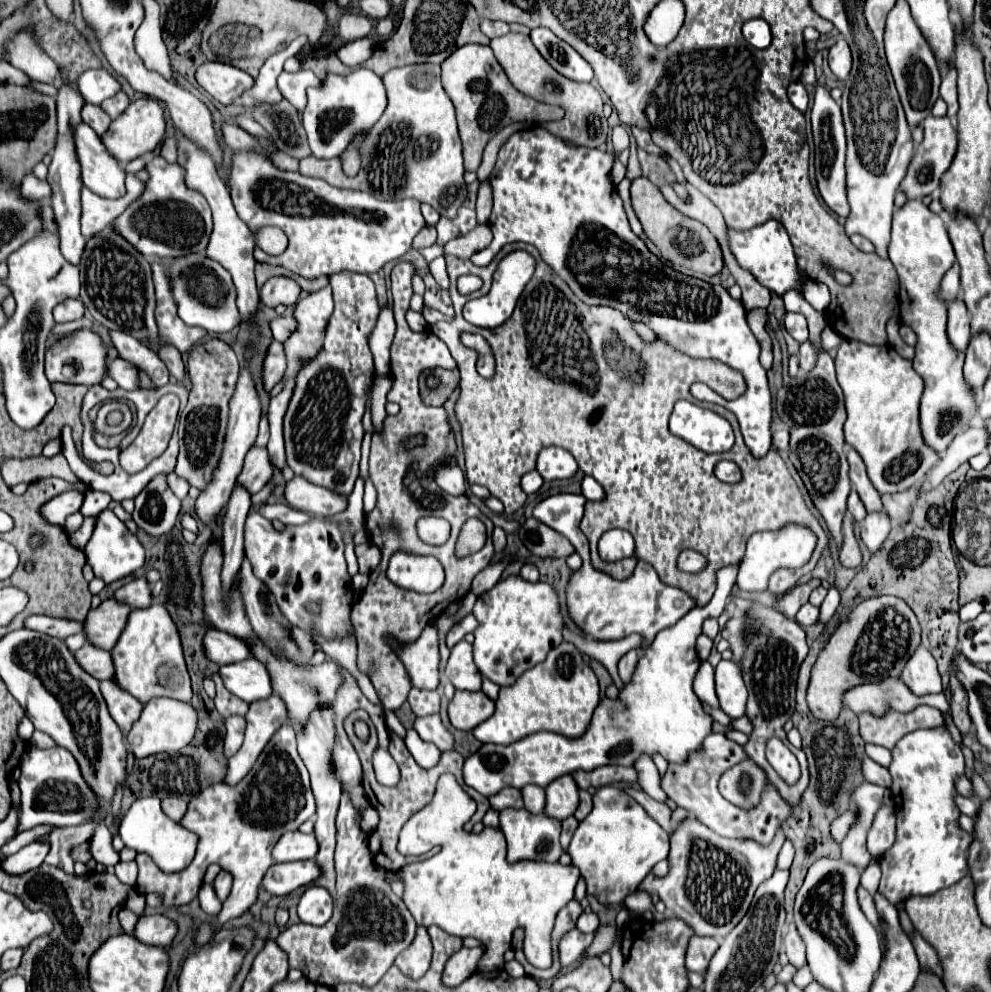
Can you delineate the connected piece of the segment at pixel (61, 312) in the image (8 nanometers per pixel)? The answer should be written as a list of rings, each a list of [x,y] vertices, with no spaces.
[[[66,299],[62,301],[60,305],[56,305],[54,309],[54,319],[56,323],[66,323],[66,321],[74,321],[74,319],[80,319],[84,317],[84,305],[82,305],[82,299]]]

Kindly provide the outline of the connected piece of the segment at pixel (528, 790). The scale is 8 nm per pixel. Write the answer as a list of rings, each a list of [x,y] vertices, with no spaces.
[[[526,785],[522,789],[522,797],[524,797],[524,805],[530,813],[544,813],[546,797],[544,797],[544,789],[540,785]]]

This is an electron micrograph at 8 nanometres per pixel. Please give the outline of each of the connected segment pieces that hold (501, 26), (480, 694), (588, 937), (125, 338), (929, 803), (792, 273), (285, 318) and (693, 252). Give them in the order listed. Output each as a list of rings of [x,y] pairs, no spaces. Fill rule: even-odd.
[[[482,19],[480,23],[480,29],[486,37],[494,39],[494,37],[500,37],[500,35],[506,35],[510,31],[510,25],[504,23],[504,21],[498,21],[498,19]]]
[[[456,691],[448,705],[448,717],[456,729],[472,731],[476,725],[494,715],[494,709],[494,701],[484,691]]]
[[[572,929],[564,935],[564,939],[560,941],[560,963],[562,967],[568,967],[572,963],[576,963],[580,959],[580,955],[584,953],[584,949],[592,943],[594,935],[592,933],[582,933],[578,929]]]
[[[112,331],[110,335],[112,335],[112,345],[118,349],[118,355],[122,355],[122,359],[134,363],[140,371],[144,371],[156,387],[162,387],[168,383],[170,373],[152,349],[148,349],[144,343],[132,339],[122,331]]]
[[[922,729],[904,735],[896,747],[892,749],[892,765],[888,767],[892,775],[892,795],[896,803],[896,841],[894,845],[878,859],[882,867],[882,879],[880,879],[880,893],[896,905],[898,901],[906,901],[912,895],[932,895],[944,887],[954,885],[964,875],[968,875],[968,861],[966,853],[970,849],[972,835],[966,833],[960,825],[960,809],[954,805],[956,791],[956,777],[966,773],[964,755],[960,747],[954,743],[952,735],[946,729]]]
[[[766,221],[760,227],[754,227],[750,231],[734,231],[728,229],[730,235],[730,247],[736,255],[738,263],[748,269],[764,287],[770,291],[776,291],[778,295],[784,295],[792,287],[800,287],[800,273],[796,267],[796,257],[792,251],[792,243],[788,239],[786,229],[778,221]]]
[[[282,315],[282,317],[276,317],[270,323],[270,327],[272,327],[274,339],[284,343],[290,337],[290,333],[294,333],[294,329],[298,327],[298,321],[294,321],[294,315]]]
[[[646,177],[634,179],[630,193],[632,193],[632,207],[644,227],[644,233],[648,235],[648,239],[652,239],[656,243],[656,247],[660,249],[660,253],[666,259],[670,259],[676,265],[684,265],[692,271],[700,271],[706,275],[716,275],[722,271],[724,259],[722,259],[720,243],[716,241],[716,237],[710,233],[710,229],[706,225],[702,225],[700,221],[694,221],[694,219],[682,215],[678,209],[674,209],[664,199],[660,189],[654,183],[650,183]]]

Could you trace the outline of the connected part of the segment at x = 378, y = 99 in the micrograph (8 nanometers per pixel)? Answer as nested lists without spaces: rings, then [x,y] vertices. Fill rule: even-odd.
[[[360,67],[350,75],[328,75],[326,81],[318,89],[308,89],[308,105],[302,113],[304,129],[308,135],[308,143],[312,155],[318,159],[332,159],[346,149],[350,139],[364,129],[370,129],[386,111],[388,97],[382,79],[366,69]]]

